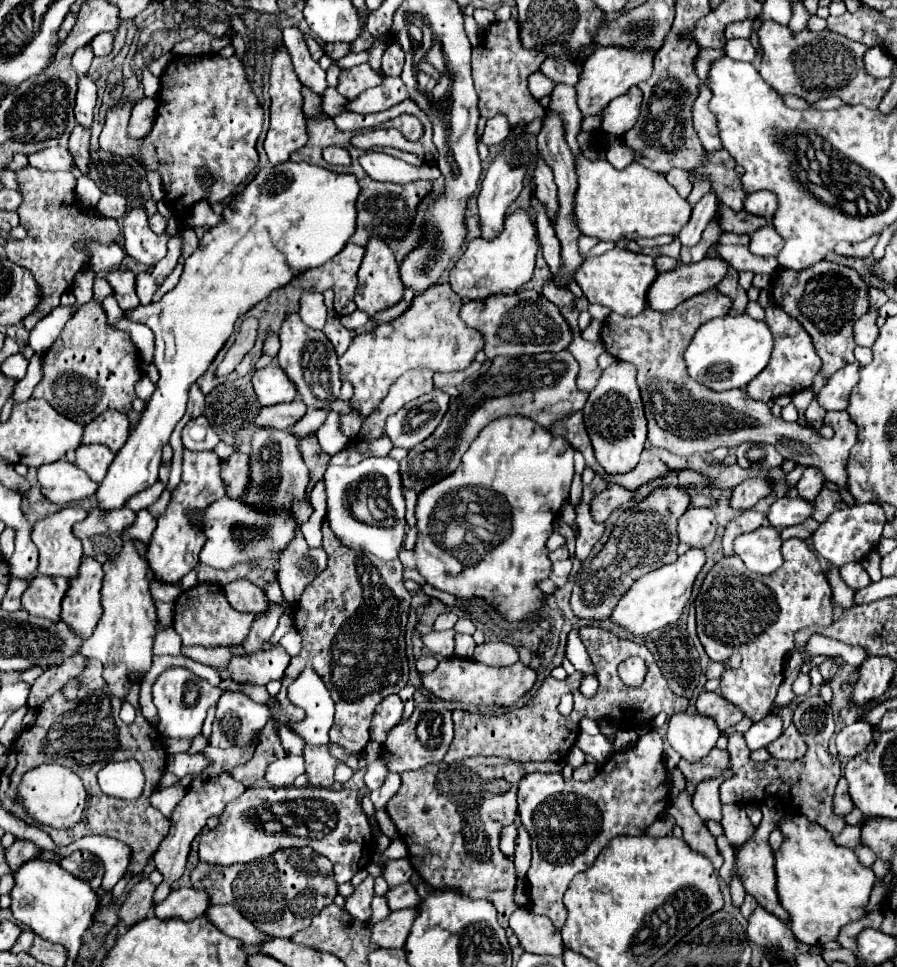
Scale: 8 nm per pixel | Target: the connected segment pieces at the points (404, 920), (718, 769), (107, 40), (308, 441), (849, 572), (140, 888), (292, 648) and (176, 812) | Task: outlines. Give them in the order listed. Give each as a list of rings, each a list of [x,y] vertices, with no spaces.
[[[416,910],[390,912],[388,918],[372,924],[372,942],[380,948],[402,948],[414,918],[416,918]]]
[[[714,748],[700,762],[692,764],[692,762],[680,760],[680,764],[678,764],[678,768],[686,776],[686,780],[696,782],[696,784],[702,780],[708,780],[708,778],[718,778],[728,766],[730,766],[730,754],[726,750],[718,750],[718,748]]]
[[[102,34],[102,36],[96,36],[96,40],[92,40],[92,50],[96,56],[108,56],[112,52],[112,34]]]
[[[314,434],[302,438],[298,442],[298,448],[300,448],[300,454],[304,458],[304,462],[308,464],[310,468],[310,484],[308,484],[308,498],[310,498],[310,492],[314,488],[314,484],[320,480],[320,476],[326,472],[326,466],[328,466],[328,460],[330,456],[324,454],[324,450],[320,448],[318,444],[318,438]]]
[[[846,564],[844,568],[840,568],[840,578],[852,590],[860,590],[870,584],[870,576],[862,564]]]
[[[148,878],[134,884],[130,894],[118,908],[118,920],[122,920],[126,926],[144,920],[152,908],[152,892],[154,892],[154,884]]]
[[[295,629],[291,630],[279,641],[279,644],[286,650],[286,652],[288,652],[291,657],[297,655],[302,648],[302,638],[300,634],[295,631]]]
[[[252,744],[240,746],[240,748],[228,748],[228,750],[214,748],[214,746],[206,746],[204,756],[212,758],[212,760],[214,760],[214,766],[208,768],[208,770],[204,770],[204,772],[198,772],[198,774],[194,776],[192,784],[190,784],[188,790],[186,790],[186,796],[176,804],[176,808],[174,808],[172,814],[170,814],[170,832],[168,832],[168,836],[162,840],[162,844],[158,846],[158,850],[156,850],[156,854],[154,854],[154,864],[156,864],[156,868],[158,868],[158,870],[162,872],[162,876],[164,876],[162,884],[160,884],[160,886],[156,888],[156,892],[154,892],[154,900],[156,900],[156,902],[162,900],[162,898],[166,898],[168,892],[170,892],[172,882],[182,876],[184,866],[186,866],[186,858],[188,858],[188,852],[190,852],[190,844],[192,844],[192,840],[196,838],[196,834],[206,826],[206,820],[208,820],[210,816],[220,816],[220,812],[224,810],[224,806],[246,790],[240,782],[236,782],[236,780],[232,778],[230,772],[232,772],[234,766],[248,762],[248,760],[252,758],[252,754],[254,754]]]

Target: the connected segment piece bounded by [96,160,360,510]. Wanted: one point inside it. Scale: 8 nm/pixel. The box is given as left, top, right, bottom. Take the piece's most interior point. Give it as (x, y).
(294, 216)

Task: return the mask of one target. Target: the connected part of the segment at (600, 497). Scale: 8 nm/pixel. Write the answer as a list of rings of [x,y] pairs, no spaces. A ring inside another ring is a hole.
[[[610,484],[604,492],[596,494],[590,502],[590,512],[592,512],[592,520],[594,522],[604,522],[612,510],[620,508],[622,504],[630,502],[634,496],[632,490],[626,490],[618,484]]]

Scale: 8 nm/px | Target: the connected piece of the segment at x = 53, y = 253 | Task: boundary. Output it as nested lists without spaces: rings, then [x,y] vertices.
[[[24,166],[22,170],[16,172],[16,180],[18,180],[18,192],[22,194],[22,204],[18,206],[18,214],[20,214],[20,224],[28,230],[28,236],[24,240],[8,240],[4,244],[4,250],[6,250],[6,256],[28,268],[34,276],[34,280],[38,282],[38,288],[40,288],[40,304],[36,306],[36,310],[32,314],[28,314],[24,318],[24,326],[28,330],[32,330],[36,326],[38,320],[42,320],[46,314],[50,314],[58,304],[60,304],[60,296],[72,286],[72,280],[74,280],[74,274],[82,270],[82,266],[88,264],[88,256],[82,256],[78,250],[72,248],[72,242],[78,240],[78,238],[92,238],[92,240],[98,240],[102,244],[110,244],[118,238],[120,234],[120,226],[114,218],[106,218],[106,216],[100,216],[98,210],[94,208],[82,208],[80,202],[76,200],[76,178],[70,174],[70,172],[40,172],[32,166]]]

